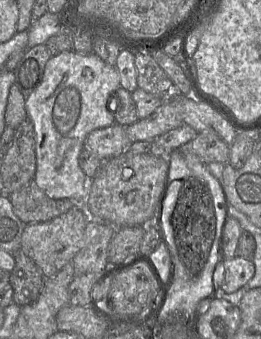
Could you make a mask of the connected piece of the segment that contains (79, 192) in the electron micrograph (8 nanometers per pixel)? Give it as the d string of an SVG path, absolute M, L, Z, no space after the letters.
M63 51L57 55L52 55L47 61L41 83L29 94L25 99L25 109L27 118L32 122L35 132L35 153L36 153L36 172L34 182L36 185L50 198L52 199L69 199L75 202L74 207L83 207L84 200L87 196L87 189L89 181L92 178L88 178L79 166L79 155L84 149L84 142L90 132L95 129L105 128L115 123L115 116L107 109L108 97L115 93L120 87L120 76L115 66L111 66L104 62L100 57L94 53L79 54L75 51Z

